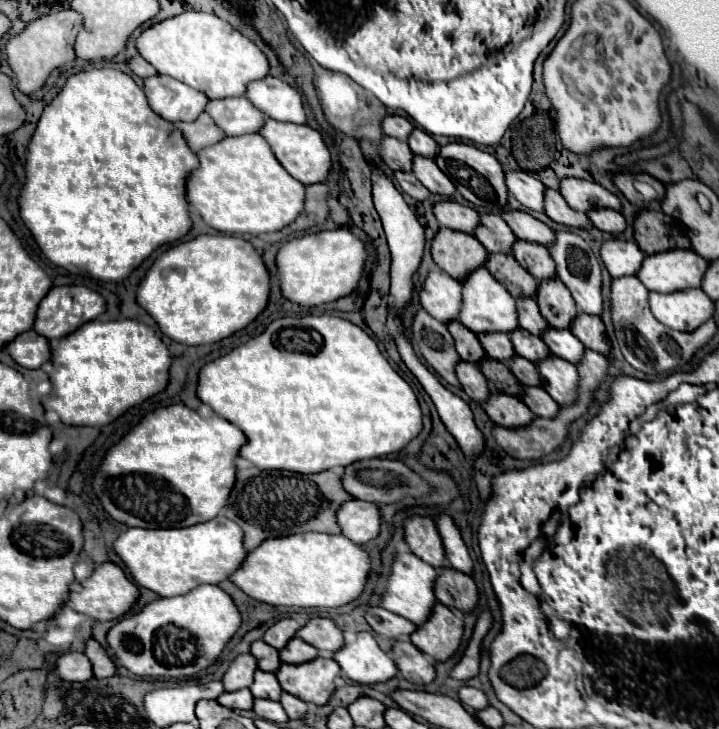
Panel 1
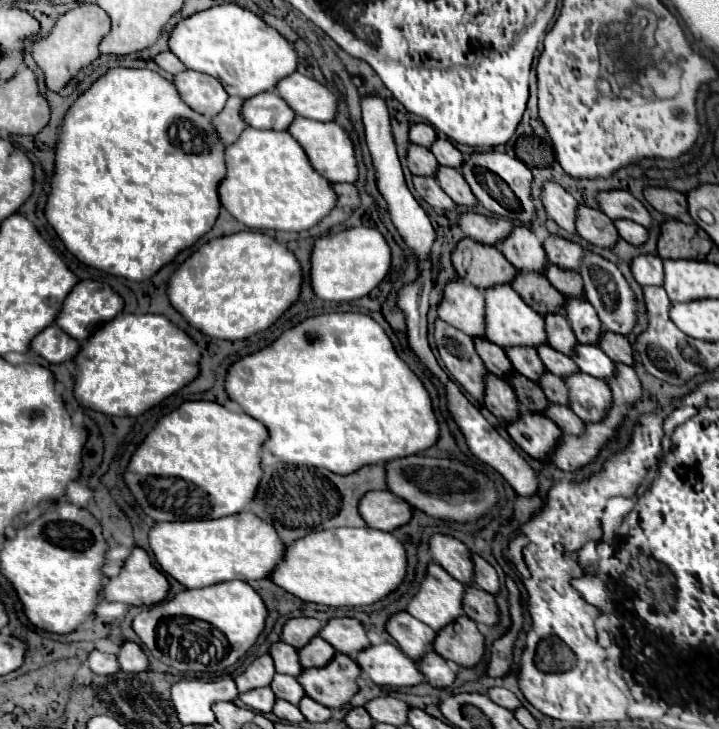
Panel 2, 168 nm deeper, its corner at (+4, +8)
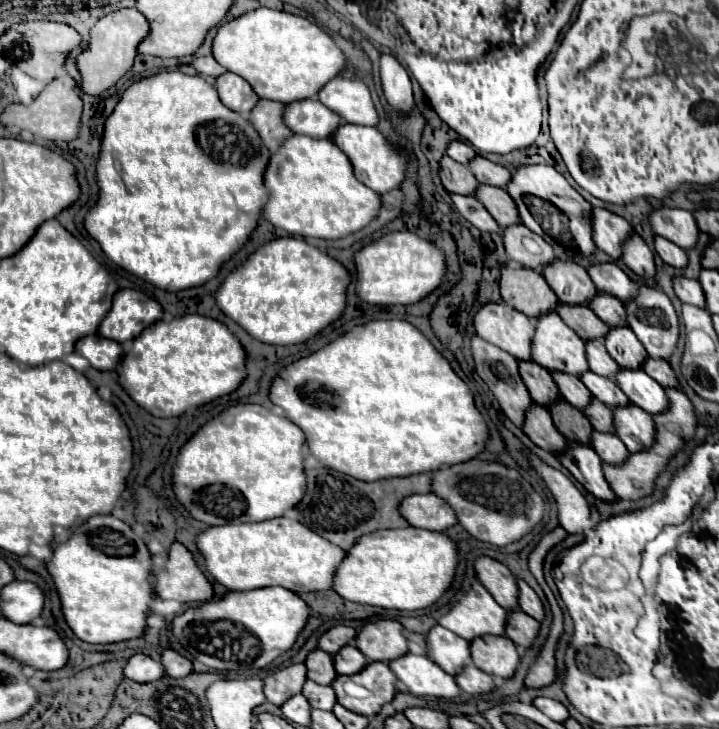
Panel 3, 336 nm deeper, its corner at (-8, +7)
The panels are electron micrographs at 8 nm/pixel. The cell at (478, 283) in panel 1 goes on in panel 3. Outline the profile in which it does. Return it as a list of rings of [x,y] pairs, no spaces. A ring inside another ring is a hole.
[[[556,312],[544,314],[540,320],[532,320],[534,336],[530,344],[532,360],[548,370],[560,370],[568,374],[582,374],[588,370],[584,356],[584,340],[572,332]]]

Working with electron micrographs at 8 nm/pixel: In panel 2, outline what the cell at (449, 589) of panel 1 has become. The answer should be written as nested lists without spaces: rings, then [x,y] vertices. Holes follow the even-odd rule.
[[[466,587],[466,597],[464,597],[464,611],[466,615],[476,621],[476,623],[484,623],[488,627],[496,625],[500,621],[500,613],[498,613],[498,605],[496,599],[478,589],[478,587]]]

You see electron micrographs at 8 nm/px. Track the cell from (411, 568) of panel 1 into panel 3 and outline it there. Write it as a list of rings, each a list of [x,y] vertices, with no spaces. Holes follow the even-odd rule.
[[[472,582],[470,590],[466,590],[462,598],[438,618],[438,624],[470,642],[484,634],[502,636],[506,616],[508,612],[496,604],[490,592],[480,582]]]

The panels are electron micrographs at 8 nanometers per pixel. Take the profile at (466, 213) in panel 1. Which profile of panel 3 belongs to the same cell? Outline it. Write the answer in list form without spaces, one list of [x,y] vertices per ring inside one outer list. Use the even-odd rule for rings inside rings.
[[[524,224],[504,228],[502,242],[504,242],[506,254],[514,262],[528,266],[536,272],[540,272],[542,266],[554,258],[552,246],[548,242],[544,242],[544,238],[540,238],[538,234],[528,230]]]

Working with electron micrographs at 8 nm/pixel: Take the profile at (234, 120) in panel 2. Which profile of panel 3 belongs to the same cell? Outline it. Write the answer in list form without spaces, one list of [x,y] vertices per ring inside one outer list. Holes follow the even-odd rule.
[[[260,100],[248,114],[248,120],[256,126],[260,140],[264,140],[264,146],[268,146],[270,152],[274,152],[282,140],[292,136],[292,132],[282,124],[282,110],[282,102]]]

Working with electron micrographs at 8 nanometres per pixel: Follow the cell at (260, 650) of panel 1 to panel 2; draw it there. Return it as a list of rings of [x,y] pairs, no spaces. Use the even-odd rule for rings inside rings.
[[[288,643],[272,645],[270,655],[276,661],[276,671],[278,673],[286,673],[286,675],[298,677],[304,671],[304,667],[302,667],[302,663],[298,659],[298,649],[288,645]]]

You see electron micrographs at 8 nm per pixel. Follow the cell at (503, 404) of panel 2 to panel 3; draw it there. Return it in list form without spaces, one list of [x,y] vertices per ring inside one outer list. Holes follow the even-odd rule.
[[[532,402],[532,406],[528,408],[528,414],[524,414],[522,432],[536,446],[540,446],[552,454],[556,454],[568,446],[568,440],[554,428],[550,412],[536,402]]]

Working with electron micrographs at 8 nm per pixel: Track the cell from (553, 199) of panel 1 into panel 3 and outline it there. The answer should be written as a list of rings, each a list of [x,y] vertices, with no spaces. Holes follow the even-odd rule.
[[[632,232],[628,236],[628,240],[622,244],[620,260],[630,270],[634,270],[636,274],[644,276],[648,286],[654,286],[652,284],[652,276],[656,274],[656,270],[654,270],[654,256],[652,256],[652,250],[646,246],[646,242],[636,232]]]

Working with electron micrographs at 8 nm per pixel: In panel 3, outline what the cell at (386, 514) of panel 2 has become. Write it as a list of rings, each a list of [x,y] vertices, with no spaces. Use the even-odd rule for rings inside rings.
[[[418,494],[404,498],[404,502],[400,502],[400,514],[410,526],[434,532],[442,532],[448,526],[456,524],[452,508],[436,494]]]

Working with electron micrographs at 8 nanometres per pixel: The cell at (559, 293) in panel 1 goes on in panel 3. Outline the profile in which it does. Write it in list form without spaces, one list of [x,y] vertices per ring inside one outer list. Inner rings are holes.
[[[610,326],[608,334],[604,336],[604,344],[606,344],[608,354],[620,366],[640,368],[640,364],[648,356],[644,346],[634,336],[634,332],[630,328],[626,328],[626,326]]]

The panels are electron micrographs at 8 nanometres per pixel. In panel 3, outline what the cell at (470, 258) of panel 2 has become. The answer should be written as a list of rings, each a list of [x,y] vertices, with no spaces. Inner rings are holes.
[[[516,266],[516,272],[500,272],[500,296],[518,312],[536,318],[556,308],[558,298],[536,270]]]

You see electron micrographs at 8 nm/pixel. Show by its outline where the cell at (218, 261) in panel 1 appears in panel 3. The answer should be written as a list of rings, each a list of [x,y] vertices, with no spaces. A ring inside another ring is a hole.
[[[272,238],[256,252],[252,252],[242,264],[238,264],[224,282],[216,288],[214,300],[216,306],[232,318],[236,324],[240,324],[252,338],[264,342],[264,344],[276,344],[276,346],[288,346],[296,342],[304,342],[310,336],[318,334],[326,324],[334,322],[346,304],[346,284],[350,282],[350,276],[346,268],[330,258],[328,254],[320,252],[316,246],[306,244],[302,238]]]

